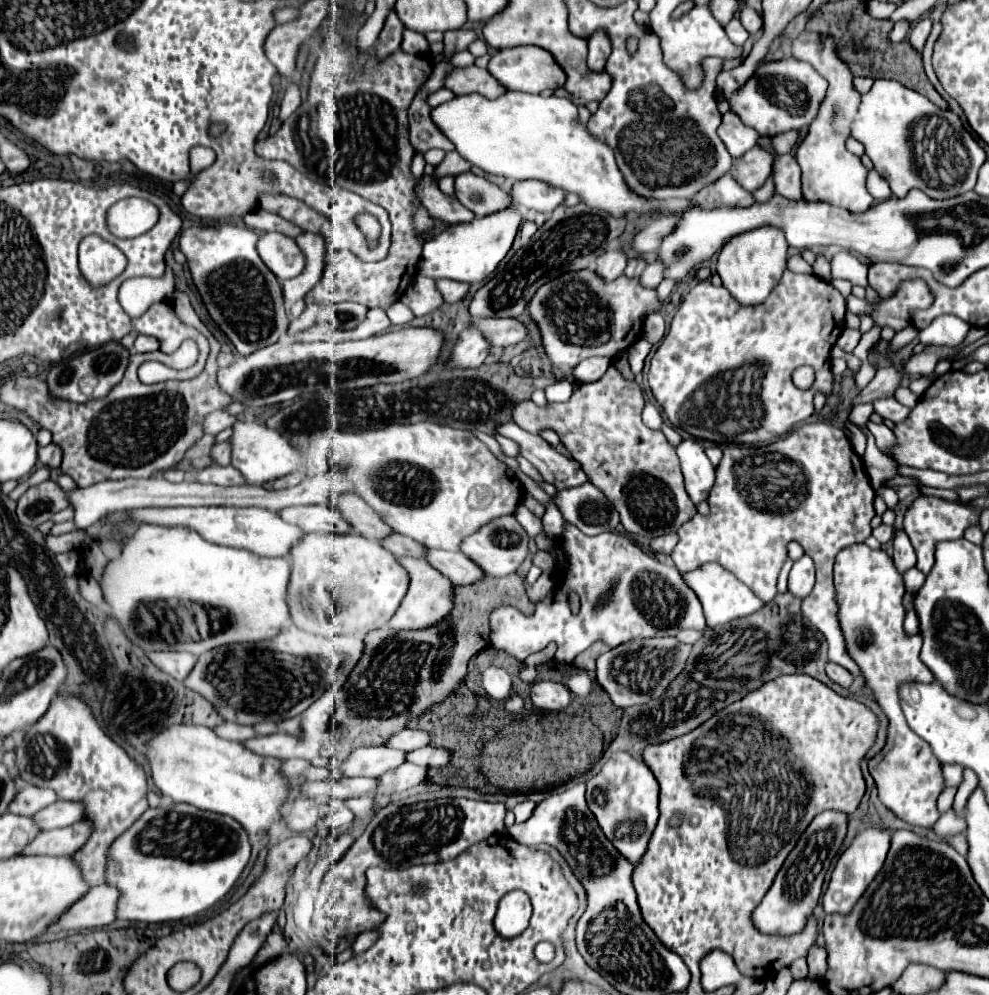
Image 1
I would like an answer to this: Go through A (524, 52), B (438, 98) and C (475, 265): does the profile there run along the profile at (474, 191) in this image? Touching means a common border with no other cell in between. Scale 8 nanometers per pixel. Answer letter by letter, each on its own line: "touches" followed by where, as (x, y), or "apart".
A: apart
B: apart
C: touches (494, 213)

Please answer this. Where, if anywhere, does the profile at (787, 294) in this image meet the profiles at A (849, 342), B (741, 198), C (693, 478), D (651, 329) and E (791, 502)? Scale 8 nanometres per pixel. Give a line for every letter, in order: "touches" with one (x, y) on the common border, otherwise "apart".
A: touches (839, 335)
B: apart
C: touches (691, 437)
D: touches (666, 331)
E: touches (788, 432)

